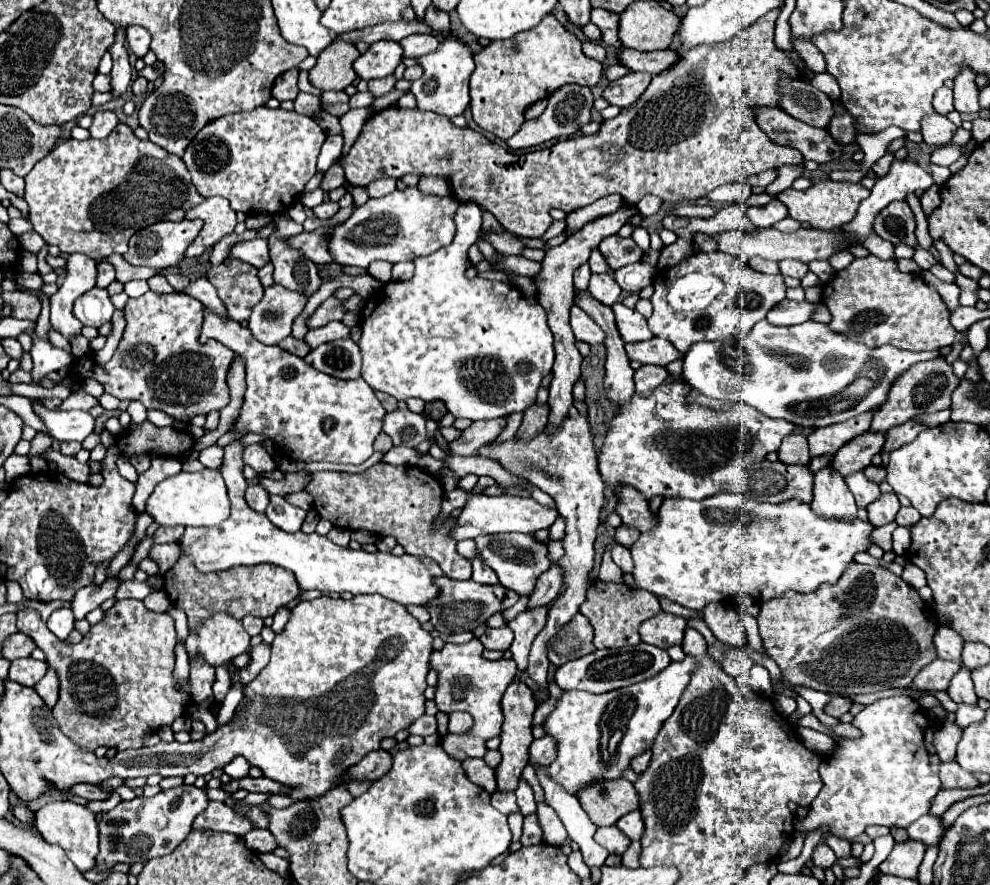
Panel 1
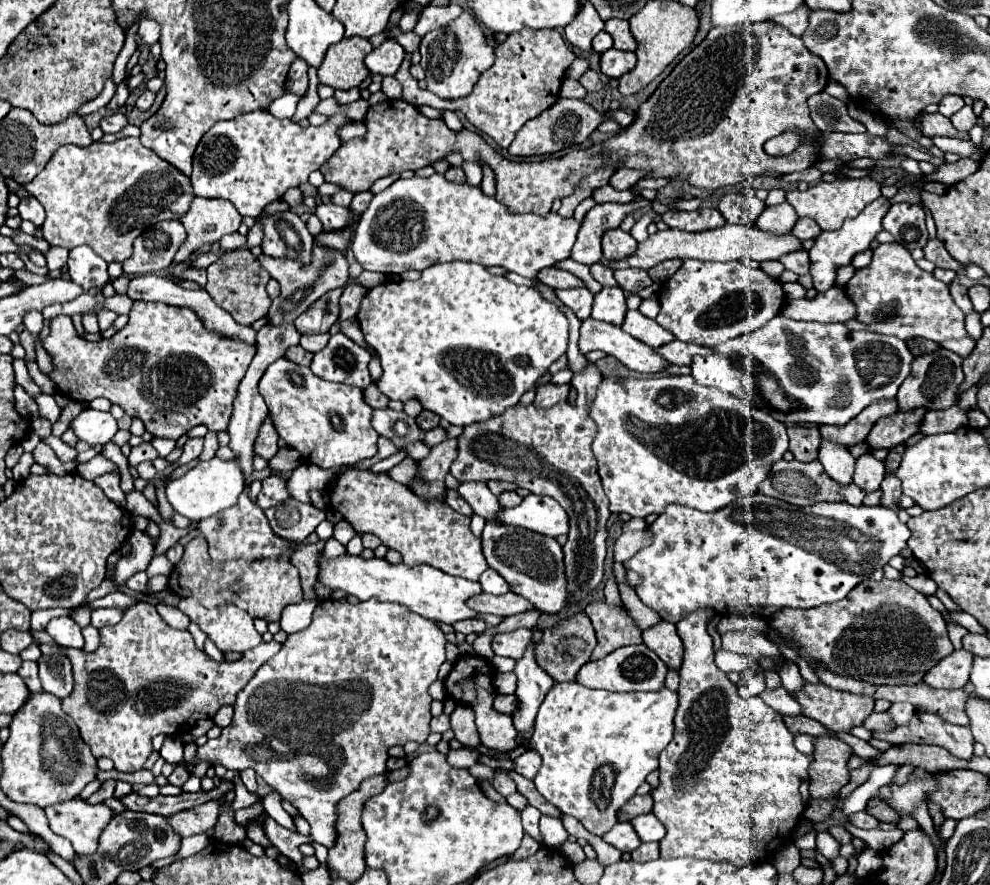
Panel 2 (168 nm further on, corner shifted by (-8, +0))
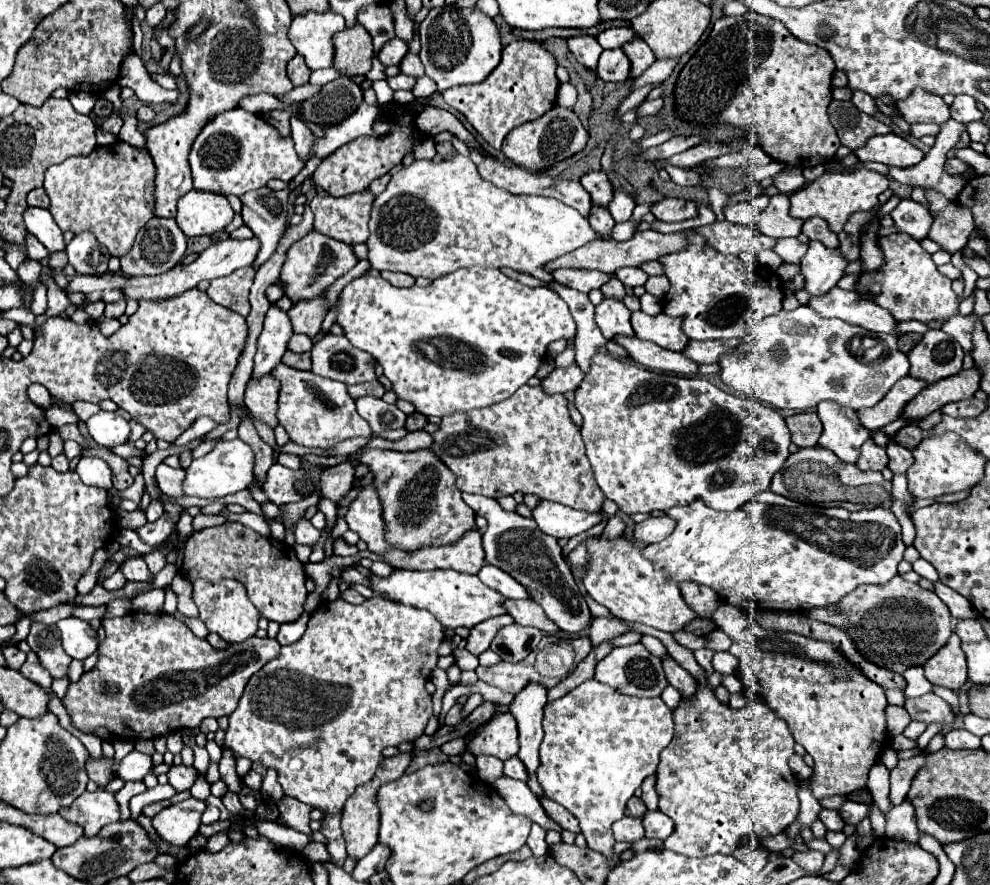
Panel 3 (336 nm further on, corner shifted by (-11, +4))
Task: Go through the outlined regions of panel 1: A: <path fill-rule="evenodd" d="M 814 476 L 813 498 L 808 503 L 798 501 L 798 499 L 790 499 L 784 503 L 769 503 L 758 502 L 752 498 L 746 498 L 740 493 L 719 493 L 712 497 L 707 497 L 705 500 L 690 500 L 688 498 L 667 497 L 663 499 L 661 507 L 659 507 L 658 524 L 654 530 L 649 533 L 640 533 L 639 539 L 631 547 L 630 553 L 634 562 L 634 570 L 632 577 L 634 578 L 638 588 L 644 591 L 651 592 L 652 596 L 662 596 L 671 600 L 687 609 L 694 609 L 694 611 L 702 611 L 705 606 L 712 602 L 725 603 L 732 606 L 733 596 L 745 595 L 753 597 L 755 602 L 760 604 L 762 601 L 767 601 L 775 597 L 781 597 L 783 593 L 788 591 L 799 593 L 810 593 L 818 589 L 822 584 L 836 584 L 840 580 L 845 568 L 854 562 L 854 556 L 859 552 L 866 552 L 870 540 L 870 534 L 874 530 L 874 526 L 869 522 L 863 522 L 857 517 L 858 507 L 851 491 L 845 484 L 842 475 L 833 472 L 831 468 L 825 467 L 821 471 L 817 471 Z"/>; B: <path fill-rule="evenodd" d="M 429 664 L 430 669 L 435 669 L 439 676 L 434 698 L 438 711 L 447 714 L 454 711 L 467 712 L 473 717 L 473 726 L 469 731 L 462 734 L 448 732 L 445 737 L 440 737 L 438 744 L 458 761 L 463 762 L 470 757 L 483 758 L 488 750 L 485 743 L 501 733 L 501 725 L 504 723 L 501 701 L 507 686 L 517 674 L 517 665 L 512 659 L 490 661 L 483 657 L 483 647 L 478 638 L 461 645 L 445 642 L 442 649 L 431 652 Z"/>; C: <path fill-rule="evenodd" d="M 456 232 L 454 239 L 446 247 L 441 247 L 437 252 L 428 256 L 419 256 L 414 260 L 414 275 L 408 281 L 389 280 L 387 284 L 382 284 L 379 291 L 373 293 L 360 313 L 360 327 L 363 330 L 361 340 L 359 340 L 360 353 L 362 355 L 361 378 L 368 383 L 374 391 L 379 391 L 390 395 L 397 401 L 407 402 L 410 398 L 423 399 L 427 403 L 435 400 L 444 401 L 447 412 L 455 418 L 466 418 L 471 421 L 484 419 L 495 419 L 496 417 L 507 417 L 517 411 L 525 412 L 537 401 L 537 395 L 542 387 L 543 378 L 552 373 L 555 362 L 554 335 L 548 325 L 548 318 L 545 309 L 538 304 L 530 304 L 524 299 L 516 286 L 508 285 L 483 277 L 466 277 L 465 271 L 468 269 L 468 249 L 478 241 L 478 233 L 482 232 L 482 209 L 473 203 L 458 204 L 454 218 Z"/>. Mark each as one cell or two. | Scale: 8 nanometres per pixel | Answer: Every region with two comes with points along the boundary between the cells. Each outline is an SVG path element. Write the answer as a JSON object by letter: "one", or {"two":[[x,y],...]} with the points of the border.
{"A":{"two":[[810,504],[810,508],[826,520],[852,521],[857,517]]},"B":"one","C":"one"}

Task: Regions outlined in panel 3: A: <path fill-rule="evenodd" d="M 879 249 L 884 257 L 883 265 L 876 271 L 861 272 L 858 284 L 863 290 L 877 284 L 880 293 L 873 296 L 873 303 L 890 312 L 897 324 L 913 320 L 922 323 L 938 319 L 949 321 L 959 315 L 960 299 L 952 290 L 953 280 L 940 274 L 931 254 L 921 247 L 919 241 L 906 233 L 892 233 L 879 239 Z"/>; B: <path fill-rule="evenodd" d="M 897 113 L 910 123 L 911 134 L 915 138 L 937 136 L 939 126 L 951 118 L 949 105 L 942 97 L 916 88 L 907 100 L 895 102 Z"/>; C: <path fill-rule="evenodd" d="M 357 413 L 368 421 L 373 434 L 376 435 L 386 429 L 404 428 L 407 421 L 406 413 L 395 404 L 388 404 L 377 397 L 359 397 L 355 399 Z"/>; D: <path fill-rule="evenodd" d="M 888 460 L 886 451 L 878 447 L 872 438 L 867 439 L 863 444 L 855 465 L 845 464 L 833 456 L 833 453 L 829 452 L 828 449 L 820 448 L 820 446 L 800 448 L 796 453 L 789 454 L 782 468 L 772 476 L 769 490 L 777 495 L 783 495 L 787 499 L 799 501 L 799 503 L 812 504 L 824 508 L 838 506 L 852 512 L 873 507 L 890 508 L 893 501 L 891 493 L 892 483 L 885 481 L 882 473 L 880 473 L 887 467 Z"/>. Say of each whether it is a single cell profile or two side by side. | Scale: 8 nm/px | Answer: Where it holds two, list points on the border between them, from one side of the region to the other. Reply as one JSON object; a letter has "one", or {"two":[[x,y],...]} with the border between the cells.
{"A":"one","B":{"two":[[910,124],[931,122],[938,126]]},"C":"one","D":{"two":[[855,464],[861,470],[879,472]]}}

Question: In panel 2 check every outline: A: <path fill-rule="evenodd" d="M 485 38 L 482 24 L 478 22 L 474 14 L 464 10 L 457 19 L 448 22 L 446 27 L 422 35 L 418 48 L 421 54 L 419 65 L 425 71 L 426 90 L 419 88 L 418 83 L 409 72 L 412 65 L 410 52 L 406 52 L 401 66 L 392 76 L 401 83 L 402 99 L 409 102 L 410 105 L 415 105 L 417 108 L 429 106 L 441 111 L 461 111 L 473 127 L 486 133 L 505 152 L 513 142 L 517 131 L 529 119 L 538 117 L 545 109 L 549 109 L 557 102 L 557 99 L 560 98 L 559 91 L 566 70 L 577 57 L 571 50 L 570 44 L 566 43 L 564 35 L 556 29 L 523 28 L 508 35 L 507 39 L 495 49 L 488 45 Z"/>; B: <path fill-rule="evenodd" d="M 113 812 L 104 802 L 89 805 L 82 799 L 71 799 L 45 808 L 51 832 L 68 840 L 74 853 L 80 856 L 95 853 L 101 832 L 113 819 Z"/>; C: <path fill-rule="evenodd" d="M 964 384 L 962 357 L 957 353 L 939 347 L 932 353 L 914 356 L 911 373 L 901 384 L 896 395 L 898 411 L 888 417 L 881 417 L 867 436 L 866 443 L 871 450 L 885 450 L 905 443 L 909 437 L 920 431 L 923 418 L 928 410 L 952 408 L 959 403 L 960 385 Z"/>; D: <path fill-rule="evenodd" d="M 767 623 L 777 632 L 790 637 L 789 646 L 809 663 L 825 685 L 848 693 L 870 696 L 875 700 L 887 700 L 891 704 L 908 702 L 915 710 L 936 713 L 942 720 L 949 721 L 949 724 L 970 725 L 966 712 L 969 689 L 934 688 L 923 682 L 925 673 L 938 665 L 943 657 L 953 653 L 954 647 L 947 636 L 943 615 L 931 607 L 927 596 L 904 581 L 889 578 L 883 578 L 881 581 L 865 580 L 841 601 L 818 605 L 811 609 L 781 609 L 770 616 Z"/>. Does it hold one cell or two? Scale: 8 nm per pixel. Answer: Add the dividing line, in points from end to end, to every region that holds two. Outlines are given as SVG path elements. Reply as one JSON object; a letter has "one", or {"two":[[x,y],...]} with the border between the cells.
{"A":{"two":[[494,49],[492,65],[479,77],[466,96],[444,99],[426,90]]},"B":"one","C":{"two":[[928,409],[926,407],[916,407],[911,410],[898,411]]},"D":{"two":[[814,668],[814,665],[820,662],[832,672],[867,683],[899,685],[922,682]]}}

